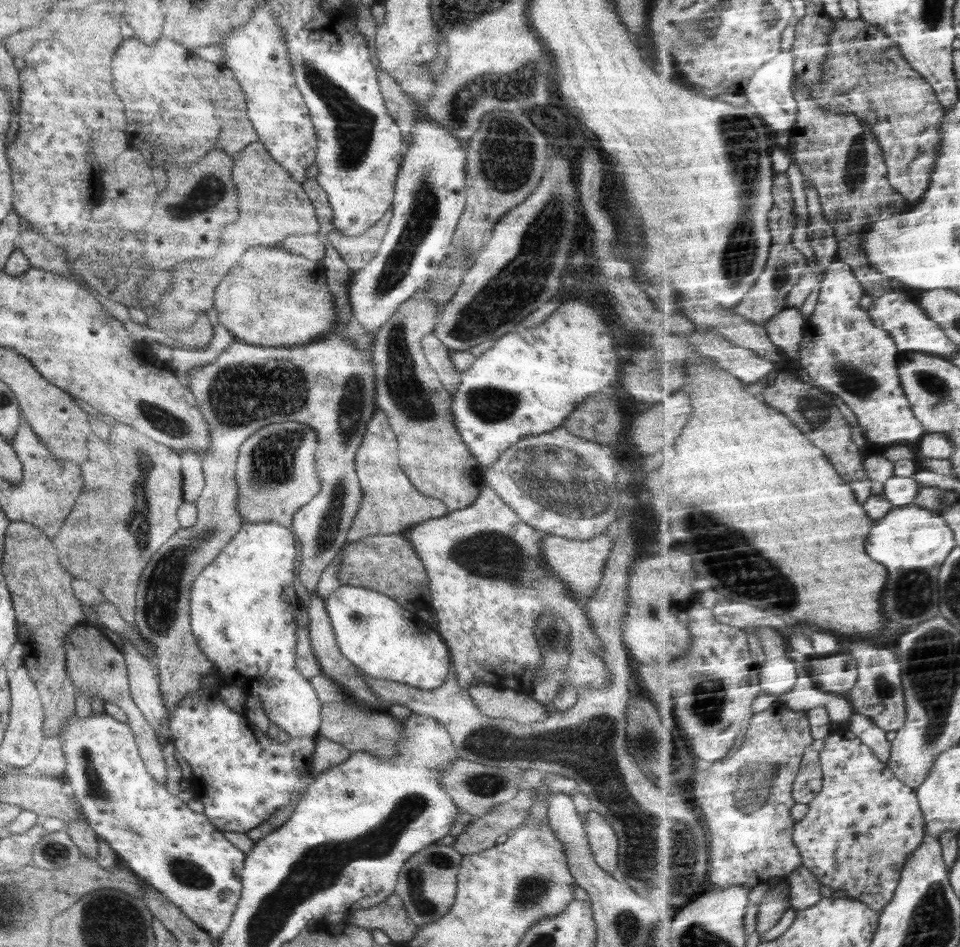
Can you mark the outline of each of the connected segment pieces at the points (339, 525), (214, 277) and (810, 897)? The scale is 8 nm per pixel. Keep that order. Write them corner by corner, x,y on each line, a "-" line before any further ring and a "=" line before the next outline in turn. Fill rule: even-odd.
334,328
321,339
301,346
265,347
234,340
218,355
218,358
201,367
194,368
190,372
188,386
210,429
209,448
200,454
205,485
195,502
197,521
190,528
178,529
155,552
139,576
136,593
135,629
139,636
151,644
149,651
154,657
153,665
157,670
156,678
161,690
163,705
168,714
172,713
189,690
199,688
203,676
211,675
216,678
217,683
222,681
223,676
215,664
212,664
200,650
194,638
190,616
191,588
203,568
218,556
218,553
234,538
243,525
237,509
238,485
235,481
240,445
260,428
279,422
306,423
319,436
315,461
317,473
321,478
321,489
314,498
310,499
310,502
294,514
291,526
291,530
298,536
298,542
302,546
302,563
298,570
298,578
302,586
312,594
310,605
304,607
309,614
307,627
298,626
295,630
297,636
295,665
298,672
309,680
309,678
323,674
315,654
338,654
338,664
342,662
342,672
336,672
335,681
339,684
346,684
348,680
352,680
356,666
344,657
338,648
331,620
325,609
325,601
317,593
317,584
322,571
333,562
333,558
346,545
349,528
352,526
363,499
363,492
355,471
355,456
363,440
367,424
377,409
373,356
370,352
362,352
354,343
337,333
=
258,141
246,145
242,152
234,156
231,175
238,193
238,218
230,223
226,223
222,228
220,236
220,248
214,256
210,258
199,258
192,262
182,262
170,268
172,272
171,285
161,295
156,303
158,314
148,315
146,325
154,330
167,332
168,330
189,330
193,322
197,321
198,313
207,315
208,311
214,309
214,294
218,283
226,277
230,268
234,267
238,260
248,248
252,246
278,246
282,240
290,235
317,235
322,230
318,222
313,204
310,202
306,191
299,182
291,177
291,174
270,156
264,145
=
805,864
797,868
788,879
791,880
793,891
791,906
797,911
816,906
827,895
823,892
823,887
826,886

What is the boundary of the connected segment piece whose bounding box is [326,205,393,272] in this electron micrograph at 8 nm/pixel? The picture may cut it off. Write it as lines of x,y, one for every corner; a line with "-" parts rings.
391,205
391,208
384,213
384,216
360,237
340,235
335,228
326,233
332,246
344,259
344,263
348,265
350,271
354,272
366,267
372,261
372,258
376,256
392,218
392,213

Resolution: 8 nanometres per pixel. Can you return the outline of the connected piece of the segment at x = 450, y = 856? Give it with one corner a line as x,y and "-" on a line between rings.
435,842
422,848
408,858
398,873
395,894
402,899
407,915
416,925
427,924
448,914
450,907
454,904
457,893
457,874
462,855
451,846
444,845

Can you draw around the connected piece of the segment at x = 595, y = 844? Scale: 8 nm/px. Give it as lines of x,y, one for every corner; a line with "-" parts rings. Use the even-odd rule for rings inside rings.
590,811
583,816
584,822
588,819
585,827
589,842
589,848
594,856
596,864
607,872
613,874
618,868
618,841
615,832
609,822
596,811

